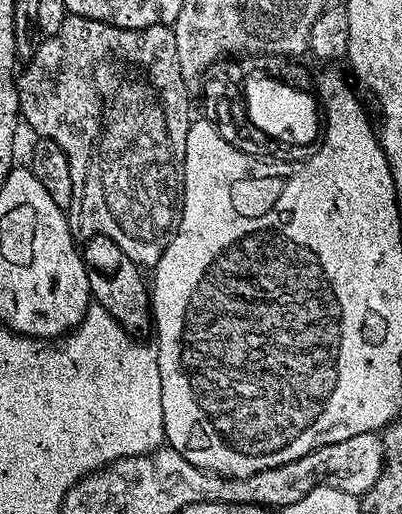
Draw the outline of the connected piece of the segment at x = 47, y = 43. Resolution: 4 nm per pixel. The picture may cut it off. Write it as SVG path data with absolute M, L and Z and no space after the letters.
M67 16L66 22L56 31L56 35L46 37L41 42L34 57L25 62L26 70L16 77L18 90L18 111L23 122L30 124L30 129L39 138L52 139L64 151L68 159L72 181L83 181L86 184L86 209L80 214L82 225L87 234L106 236L116 247L120 247L128 255L128 259L139 267L153 267L164 255L171 236L180 220L180 202L182 200L182 172L184 171L184 151L188 143L188 131L192 114L190 104L192 98L185 89L187 78L180 67L180 59L176 55L176 35L168 25L153 25L147 29L121 29L96 19Z

